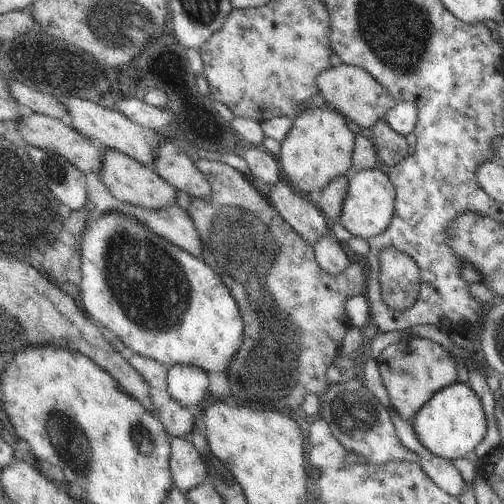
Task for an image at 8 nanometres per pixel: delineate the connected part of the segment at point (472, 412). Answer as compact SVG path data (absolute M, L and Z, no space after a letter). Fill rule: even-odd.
M458 381L439 390L428 400L412 423L418 440L432 454L449 461L472 456L487 431L484 406L479 394L469 383Z

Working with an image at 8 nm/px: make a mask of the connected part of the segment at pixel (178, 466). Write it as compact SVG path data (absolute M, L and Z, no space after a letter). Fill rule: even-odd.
M169 437L169 443L170 474L175 487L186 494L207 479L206 466L196 447L187 438Z

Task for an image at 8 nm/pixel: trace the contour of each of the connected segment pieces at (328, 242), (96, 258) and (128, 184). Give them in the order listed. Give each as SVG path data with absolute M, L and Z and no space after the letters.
M327 233L316 241L314 249L318 266L332 275L340 275L350 266L350 258L346 255L339 241Z
M108 212L108 214L101 213L98 217L96 215L89 215L89 220L85 226L83 235L80 236L77 250L80 252L80 270L82 272L82 282L78 288L81 289L84 308L86 312L90 314L92 319L100 327L106 327L111 330L122 340L122 342L134 354L140 354L144 358L151 358L160 362L168 368L175 364L189 364L190 366L198 366L200 370L204 370L208 374L228 372L234 356L240 352L240 346L242 346L242 332L244 330L244 322L240 318L240 309L238 303L230 290L224 286L224 282L220 282L220 278L202 262L202 259L194 258L192 254L188 254L186 250L174 246L172 242L164 240L162 236L158 234L152 234L152 230L148 230L141 222L136 222L134 218L126 216L126 214L118 214L118 212Z
M102 149L102 166L100 166L98 176L115 200L118 199L124 203L136 204L136 206L152 210L176 203L177 189L160 178L151 166L138 162L118 150Z

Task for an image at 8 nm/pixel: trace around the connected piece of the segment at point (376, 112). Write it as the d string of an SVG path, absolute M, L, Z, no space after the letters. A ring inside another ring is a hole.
M341 64L330 67L316 76L316 90L329 108L339 111L345 118L350 118L362 128L373 127L380 118L386 116L397 100L363 68Z

